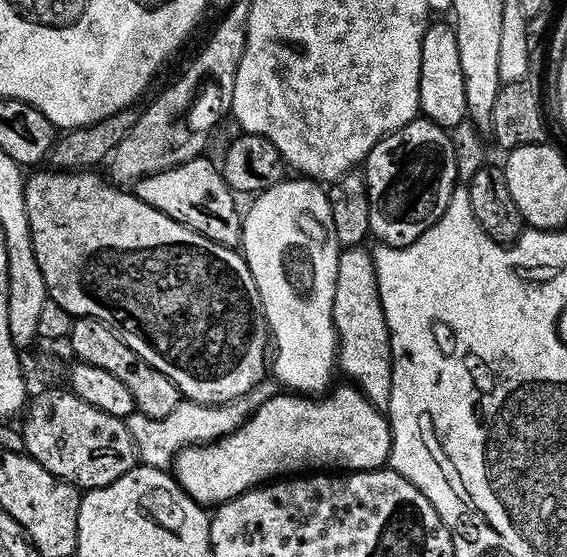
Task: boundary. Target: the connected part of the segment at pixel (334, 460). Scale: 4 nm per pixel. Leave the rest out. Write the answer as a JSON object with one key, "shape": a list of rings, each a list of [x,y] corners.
{"shape":[[[345,382],[337,388],[331,387],[325,394],[315,398],[310,394],[281,394],[270,401],[264,402],[258,409],[250,413],[243,424],[227,436],[222,436],[219,440],[213,440],[207,444],[193,444],[188,448],[181,448],[177,452],[172,463],[172,475],[178,481],[180,487],[187,492],[192,499],[203,506],[217,506],[224,501],[230,500],[234,496],[239,496],[241,492],[247,492],[249,488],[259,487],[275,478],[286,478],[291,474],[306,474],[311,470],[349,470],[352,472],[373,472],[381,469],[390,458],[390,422],[384,413],[377,409],[362,393],[361,389],[355,387],[353,383]]]}

